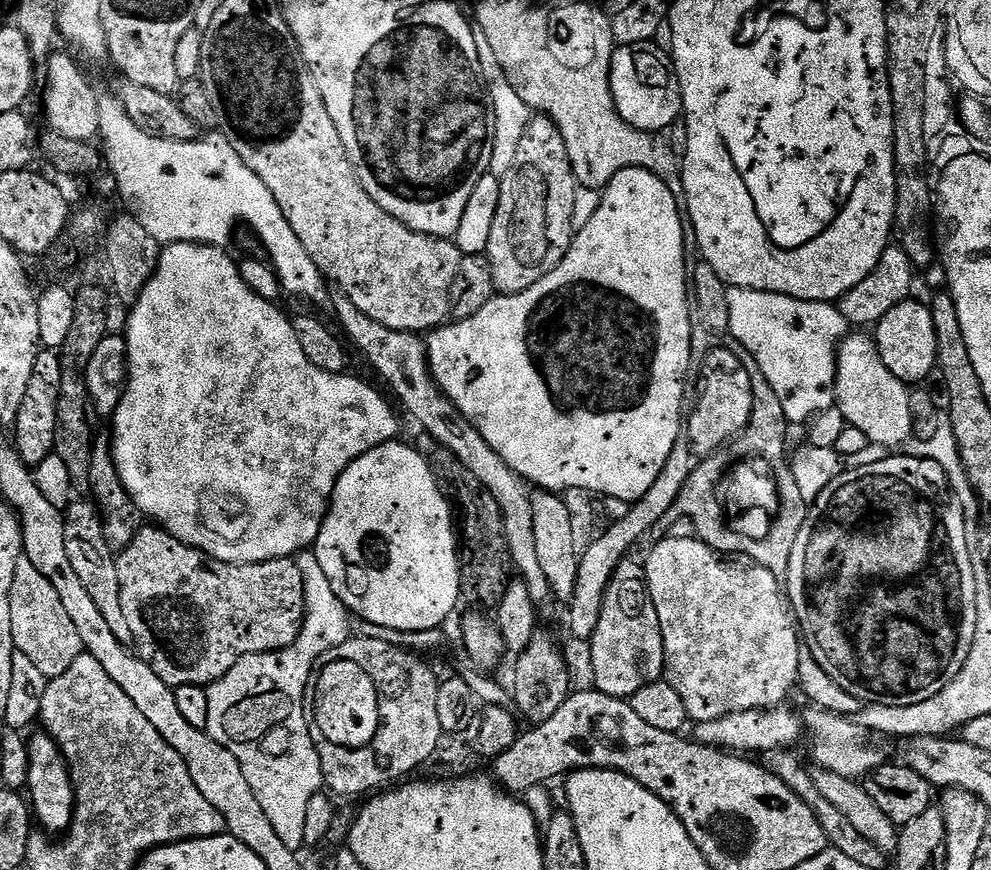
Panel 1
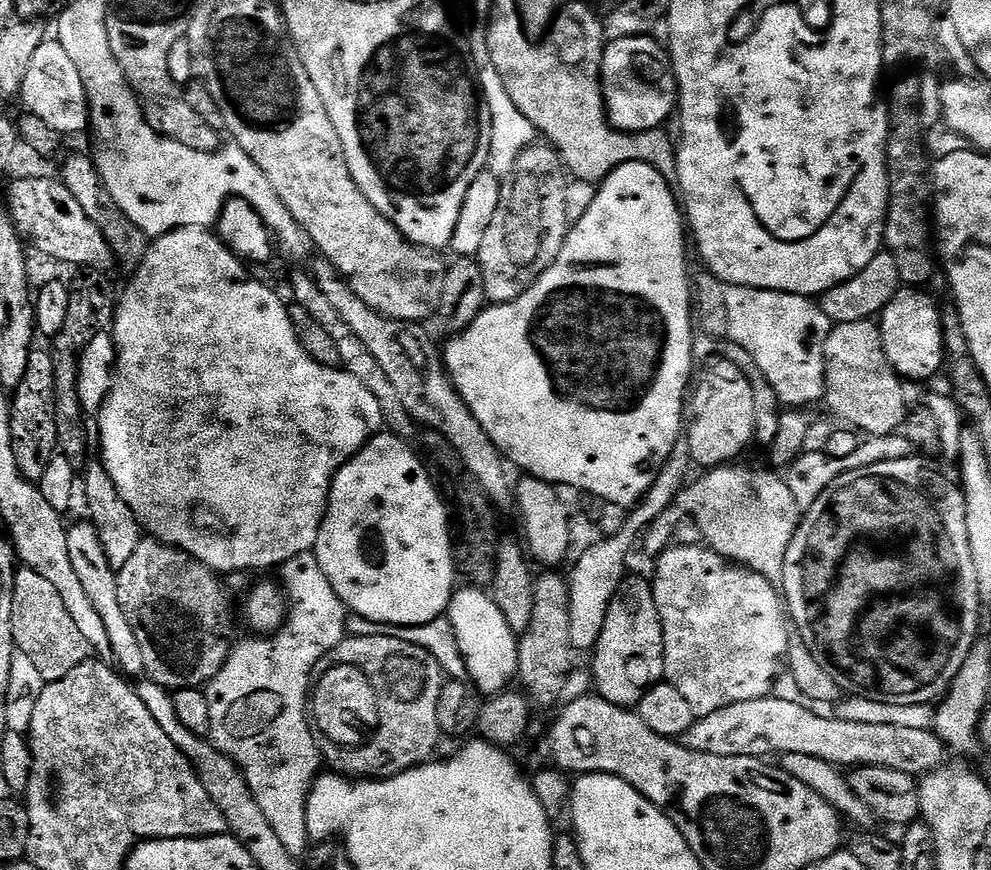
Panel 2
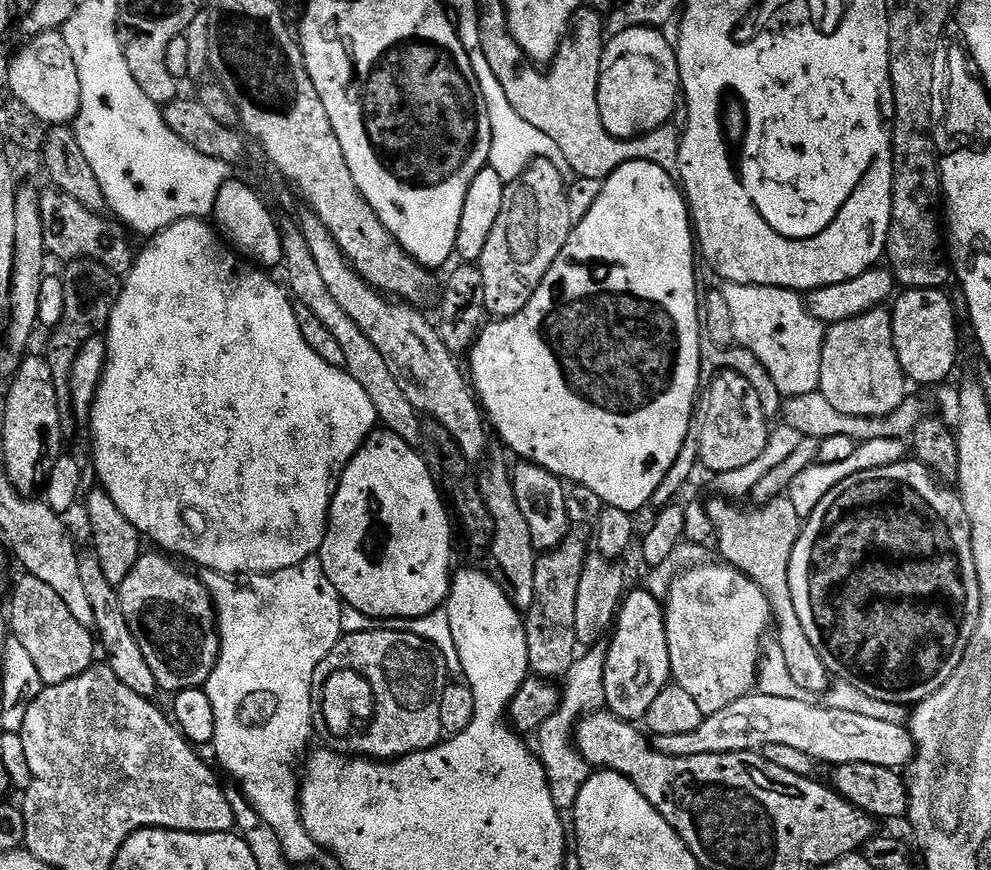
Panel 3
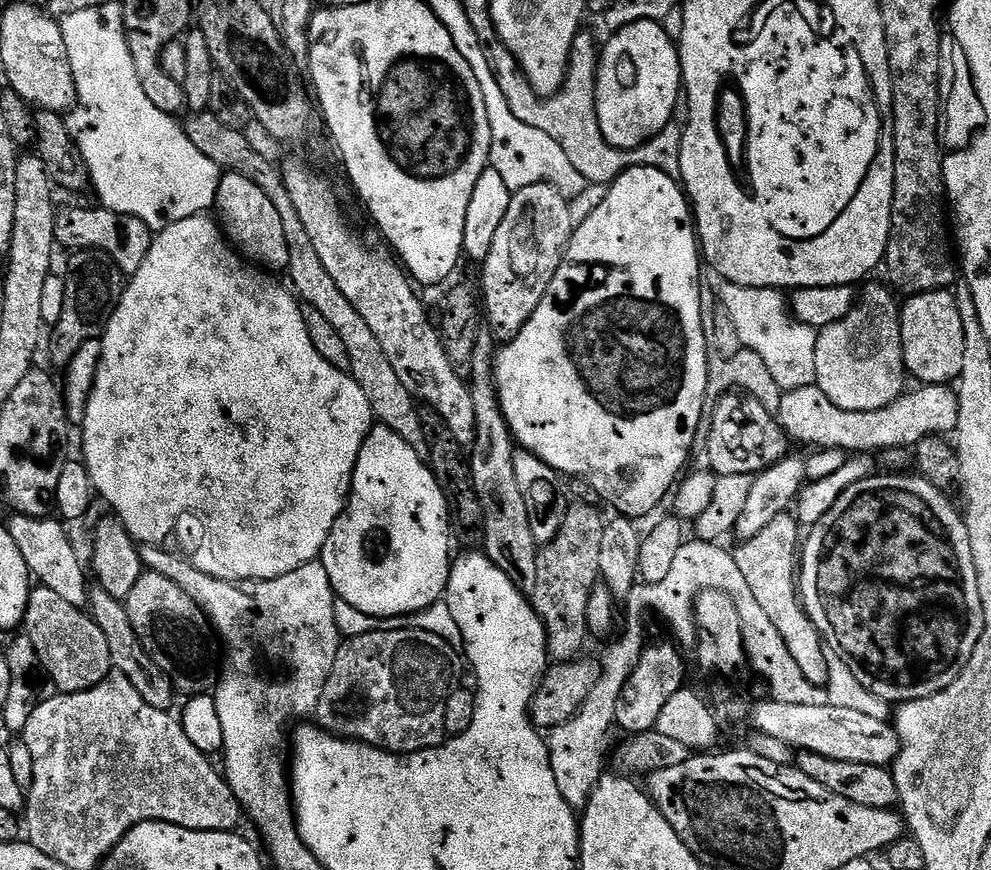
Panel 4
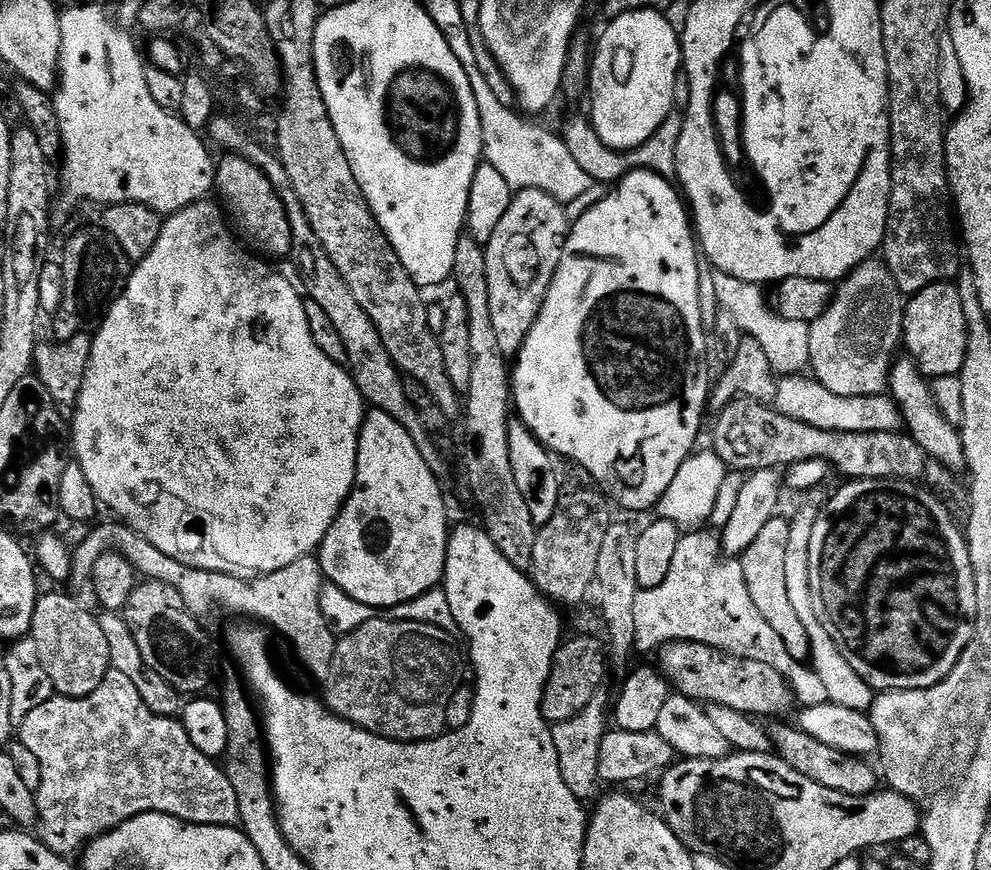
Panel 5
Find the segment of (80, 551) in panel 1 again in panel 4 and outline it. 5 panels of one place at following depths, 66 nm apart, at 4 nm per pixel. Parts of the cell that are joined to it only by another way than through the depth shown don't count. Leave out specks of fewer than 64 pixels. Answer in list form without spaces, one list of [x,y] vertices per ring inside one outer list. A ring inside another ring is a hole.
[[[96,586],[89,591],[87,607],[90,609],[92,621],[98,626],[98,630],[102,630],[102,638],[106,638],[111,667],[128,680],[130,686],[138,690],[138,694],[142,694],[142,702],[155,708],[171,709],[173,707],[172,696],[174,697],[172,684],[148,661],[148,655],[138,642],[138,634],[134,634],[134,626],[130,626],[130,618],[124,609],[124,601],[106,594],[106,590]]]

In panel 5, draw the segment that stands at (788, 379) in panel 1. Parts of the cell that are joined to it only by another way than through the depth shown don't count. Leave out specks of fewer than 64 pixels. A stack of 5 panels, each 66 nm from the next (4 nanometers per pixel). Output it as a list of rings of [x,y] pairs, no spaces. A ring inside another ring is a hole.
[[[713,271],[712,288],[716,291],[719,307],[730,314],[737,323],[738,330],[745,337],[754,339],[762,346],[766,358],[770,358],[770,366],[776,371],[777,377],[801,375],[811,365],[810,358],[810,327],[802,322],[788,320],[764,297],[759,283],[750,280],[739,280],[725,272]]]

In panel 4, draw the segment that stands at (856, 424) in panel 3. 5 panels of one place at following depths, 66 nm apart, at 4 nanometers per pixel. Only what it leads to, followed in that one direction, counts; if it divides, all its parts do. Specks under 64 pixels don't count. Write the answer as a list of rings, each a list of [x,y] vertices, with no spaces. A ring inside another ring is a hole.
[[[926,384],[916,388],[914,392],[912,390],[905,392],[882,409],[850,411],[835,406],[816,385],[799,387],[792,392],[785,392],[782,402],[779,403],[776,417],[780,428],[793,441],[812,444],[811,446],[816,448],[842,448],[854,454],[874,454],[876,450],[882,452],[890,448],[909,449],[915,447],[917,442],[926,436],[948,436],[955,433],[958,426],[958,402],[955,389],[946,384]]]

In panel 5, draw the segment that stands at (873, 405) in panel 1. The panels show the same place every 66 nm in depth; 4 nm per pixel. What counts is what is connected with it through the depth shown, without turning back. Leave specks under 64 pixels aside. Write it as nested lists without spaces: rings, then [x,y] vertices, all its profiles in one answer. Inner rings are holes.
[[[883,259],[865,260],[850,275],[839,281],[832,297],[832,305],[825,310],[810,326],[810,372],[814,379],[827,390],[846,398],[872,396],[883,393],[888,388],[888,377],[897,359],[896,347],[901,347],[904,339],[904,310],[906,296],[903,296],[902,285],[888,269]]]

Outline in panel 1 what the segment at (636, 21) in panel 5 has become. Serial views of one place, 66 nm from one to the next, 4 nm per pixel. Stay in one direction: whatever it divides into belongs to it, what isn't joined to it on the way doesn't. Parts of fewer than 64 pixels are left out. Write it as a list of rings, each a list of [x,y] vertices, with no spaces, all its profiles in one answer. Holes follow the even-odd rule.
[[[654,42],[619,45],[612,53],[610,86],[616,113],[640,132],[664,134],[681,119],[684,100],[680,97],[676,66],[671,55]]]

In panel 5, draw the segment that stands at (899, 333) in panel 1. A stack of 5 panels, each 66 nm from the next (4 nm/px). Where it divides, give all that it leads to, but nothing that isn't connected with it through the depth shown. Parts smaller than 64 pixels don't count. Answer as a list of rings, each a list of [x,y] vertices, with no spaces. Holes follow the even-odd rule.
[[[928,282],[915,293],[916,296],[907,301],[904,310],[903,347],[908,347],[907,355],[920,367],[920,372],[926,378],[946,376],[959,377],[962,366],[966,362],[968,345],[968,312],[964,309],[964,296],[952,285],[952,282]]]

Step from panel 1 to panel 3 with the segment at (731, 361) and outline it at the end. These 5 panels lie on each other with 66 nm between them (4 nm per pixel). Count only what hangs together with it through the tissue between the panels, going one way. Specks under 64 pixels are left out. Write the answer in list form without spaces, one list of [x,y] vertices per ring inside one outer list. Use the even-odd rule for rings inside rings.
[[[720,370],[717,373],[712,380],[712,385],[708,388],[708,393],[706,393],[707,388],[703,393],[702,412],[704,408],[704,417],[701,420],[699,417],[698,420],[698,432],[700,428],[698,460],[701,465],[704,463],[712,474],[737,470],[749,465],[765,449],[770,431],[770,418],[762,410],[762,402],[754,390],[754,386],[750,386],[750,382],[746,382],[746,378],[742,378],[742,374],[737,372]]]

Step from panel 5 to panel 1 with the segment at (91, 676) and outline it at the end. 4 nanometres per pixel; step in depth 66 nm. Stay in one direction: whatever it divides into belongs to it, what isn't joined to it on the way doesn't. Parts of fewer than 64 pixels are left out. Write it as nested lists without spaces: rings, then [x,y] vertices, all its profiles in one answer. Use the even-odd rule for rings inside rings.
[[[27,558],[20,560],[14,569],[14,587],[10,589],[10,626],[17,652],[30,658],[30,662],[34,662],[46,677],[66,674],[74,658],[84,652],[82,638],[78,638],[78,629],[74,622],[70,622],[70,614],[66,614],[58,590],[54,590],[38,570],[34,570],[34,562]]]

